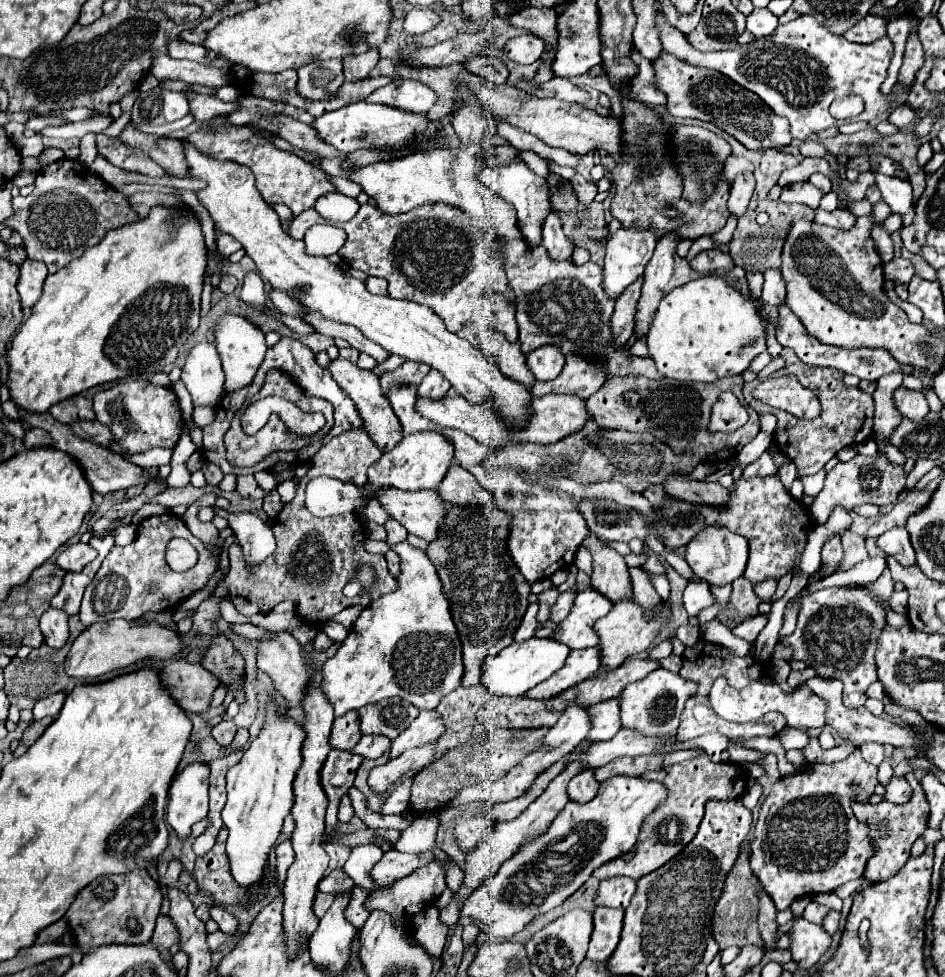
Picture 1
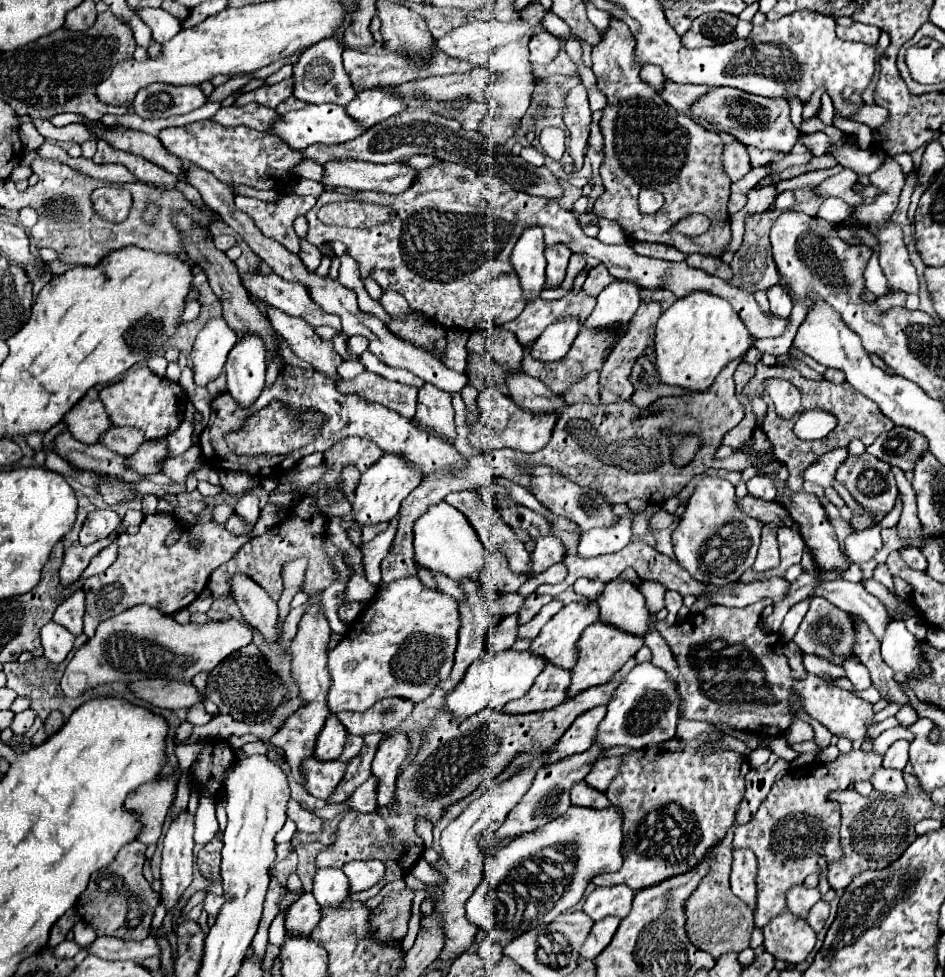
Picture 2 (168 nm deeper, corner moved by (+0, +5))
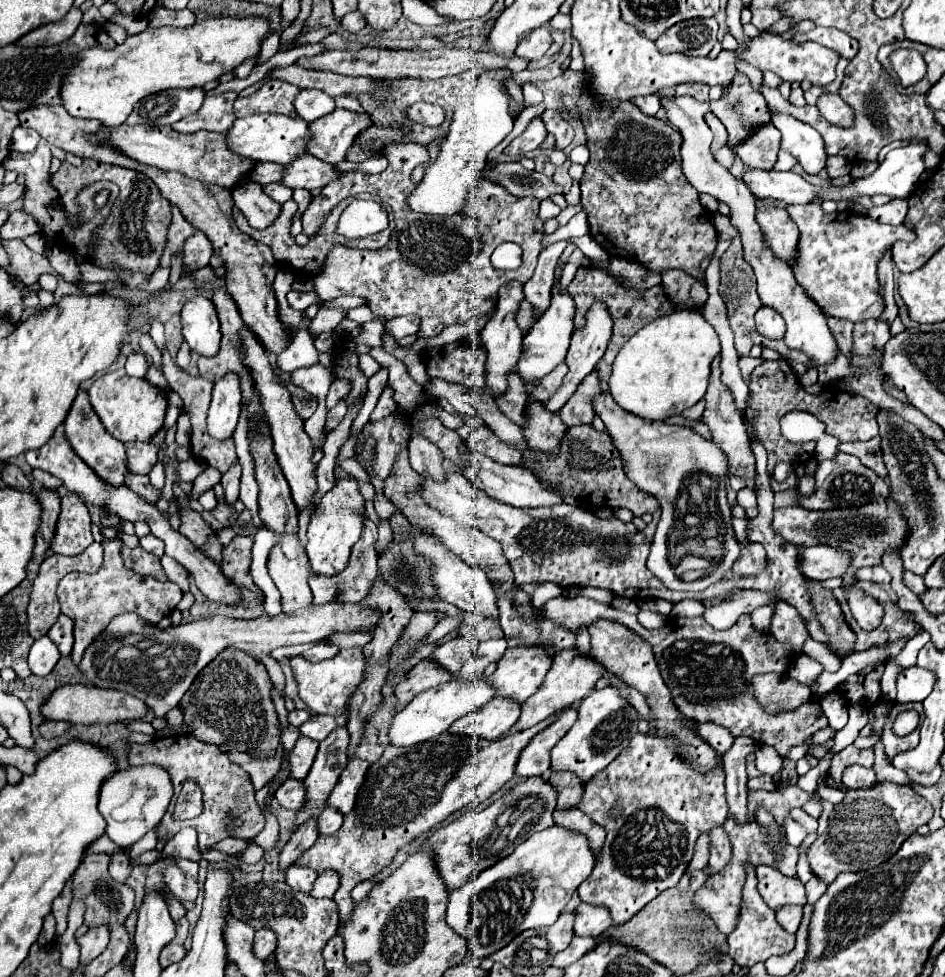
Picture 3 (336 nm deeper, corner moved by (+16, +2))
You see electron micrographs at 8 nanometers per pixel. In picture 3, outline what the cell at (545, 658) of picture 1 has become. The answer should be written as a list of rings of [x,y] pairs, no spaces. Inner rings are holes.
[[[482,679],[478,683],[448,681],[440,687],[422,691],[402,711],[398,711],[392,717],[392,725],[388,729],[388,741],[390,741],[390,745],[396,745],[396,747],[410,747],[410,745],[416,745],[422,741],[430,741],[434,737],[438,737],[440,733],[448,731],[448,727],[456,719],[460,719],[460,717],[472,713],[474,709],[482,707],[492,697],[494,697],[494,689],[488,685],[488,679]]]

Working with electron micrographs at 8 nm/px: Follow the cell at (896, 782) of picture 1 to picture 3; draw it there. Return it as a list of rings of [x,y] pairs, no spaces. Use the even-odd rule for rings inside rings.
[[[848,765],[844,769],[842,783],[848,789],[866,789],[866,787],[872,787],[876,783],[876,775],[874,775],[874,769],[866,769],[860,765]]]

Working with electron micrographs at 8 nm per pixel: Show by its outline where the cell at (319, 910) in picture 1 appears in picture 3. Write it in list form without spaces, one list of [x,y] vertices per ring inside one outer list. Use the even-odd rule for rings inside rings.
[[[268,929],[256,931],[256,937],[254,937],[254,955],[258,959],[264,959],[274,949],[276,949],[276,935],[272,931],[268,931]]]

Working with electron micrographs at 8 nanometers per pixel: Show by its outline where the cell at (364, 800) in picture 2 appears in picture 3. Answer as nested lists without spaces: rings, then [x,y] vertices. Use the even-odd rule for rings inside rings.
[[[324,809],[318,817],[318,833],[320,835],[334,835],[342,827],[344,817],[334,809]]]

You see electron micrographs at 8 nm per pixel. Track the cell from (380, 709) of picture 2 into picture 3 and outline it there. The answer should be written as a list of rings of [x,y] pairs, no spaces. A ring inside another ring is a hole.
[[[314,715],[304,725],[300,725],[298,729],[300,729],[300,735],[314,739],[314,741],[322,741],[328,737],[328,731],[332,731],[338,725],[346,725],[346,715],[338,715],[338,717]]]

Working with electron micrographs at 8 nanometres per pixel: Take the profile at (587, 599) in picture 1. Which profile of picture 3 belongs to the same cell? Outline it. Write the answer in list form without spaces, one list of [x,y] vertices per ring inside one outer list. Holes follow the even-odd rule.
[[[542,645],[506,649],[496,671],[488,677],[488,683],[496,689],[494,697],[524,703],[544,681],[550,663],[548,649]]]

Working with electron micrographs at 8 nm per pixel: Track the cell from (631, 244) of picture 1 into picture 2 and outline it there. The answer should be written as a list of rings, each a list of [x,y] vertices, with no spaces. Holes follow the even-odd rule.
[[[614,280],[600,292],[598,304],[592,316],[586,320],[586,328],[616,328],[616,324],[628,324],[640,304],[640,286],[628,284],[628,280]]]

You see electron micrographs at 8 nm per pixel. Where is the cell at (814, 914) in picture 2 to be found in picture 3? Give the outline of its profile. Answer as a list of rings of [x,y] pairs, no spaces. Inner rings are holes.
[[[780,907],[774,911],[776,913],[776,921],[780,923],[780,927],[784,927],[788,933],[796,933],[802,921],[802,907]]]

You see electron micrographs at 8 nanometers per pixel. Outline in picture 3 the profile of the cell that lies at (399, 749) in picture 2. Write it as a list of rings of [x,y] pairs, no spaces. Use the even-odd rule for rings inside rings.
[[[354,759],[348,763],[348,767],[342,771],[336,787],[332,789],[330,797],[328,797],[328,807],[332,807],[334,811],[346,815],[348,811],[352,811],[354,803],[356,803],[356,793],[364,781],[364,775],[368,771],[368,763]]]

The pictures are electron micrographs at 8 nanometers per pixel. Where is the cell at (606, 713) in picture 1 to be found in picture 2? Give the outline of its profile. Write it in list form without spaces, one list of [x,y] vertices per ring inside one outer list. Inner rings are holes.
[[[596,706],[596,708],[580,714],[574,720],[574,724],[564,732],[564,736],[560,738],[556,750],[548,758],[548,764],[556,762],[564,756],[584,752],[588,746],[592,746],[592,740],[596,740],[596,728],[598,728],[600,720],[604,718],[604,712],[606,712],[606,706]]]

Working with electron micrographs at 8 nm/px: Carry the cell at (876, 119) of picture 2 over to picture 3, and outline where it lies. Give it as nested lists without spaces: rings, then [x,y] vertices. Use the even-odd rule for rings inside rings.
[[[822,93],[816,101],[816,107],[820,113],[834,125],[850,125],[852,121],[852,109],[840,99],[836,93]]]

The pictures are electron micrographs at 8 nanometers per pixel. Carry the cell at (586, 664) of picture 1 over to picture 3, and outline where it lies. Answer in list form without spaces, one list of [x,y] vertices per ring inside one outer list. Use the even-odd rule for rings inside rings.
[[[492,699],[480,711],[472,711],[458,719],[448,733],[454,735],[472,735],[478,739],[498,739],[506,733],[520,717],[520,705],[510,699]]]

